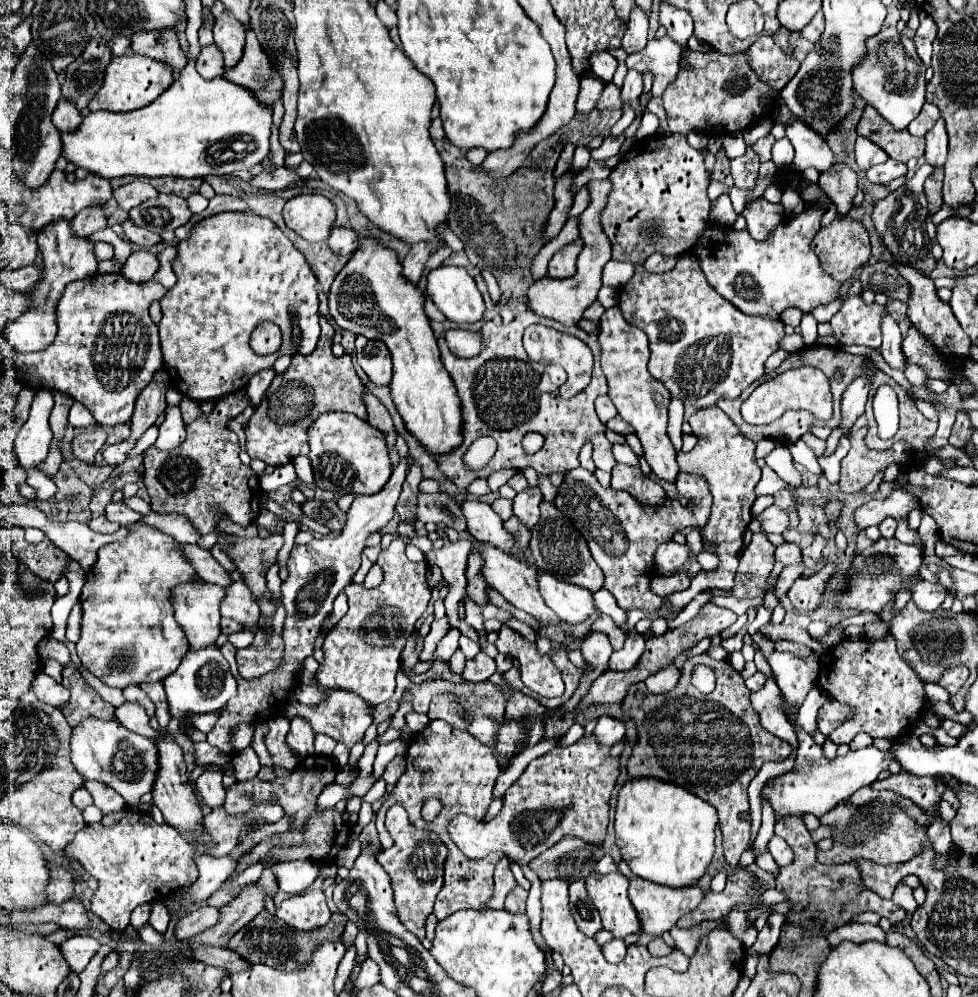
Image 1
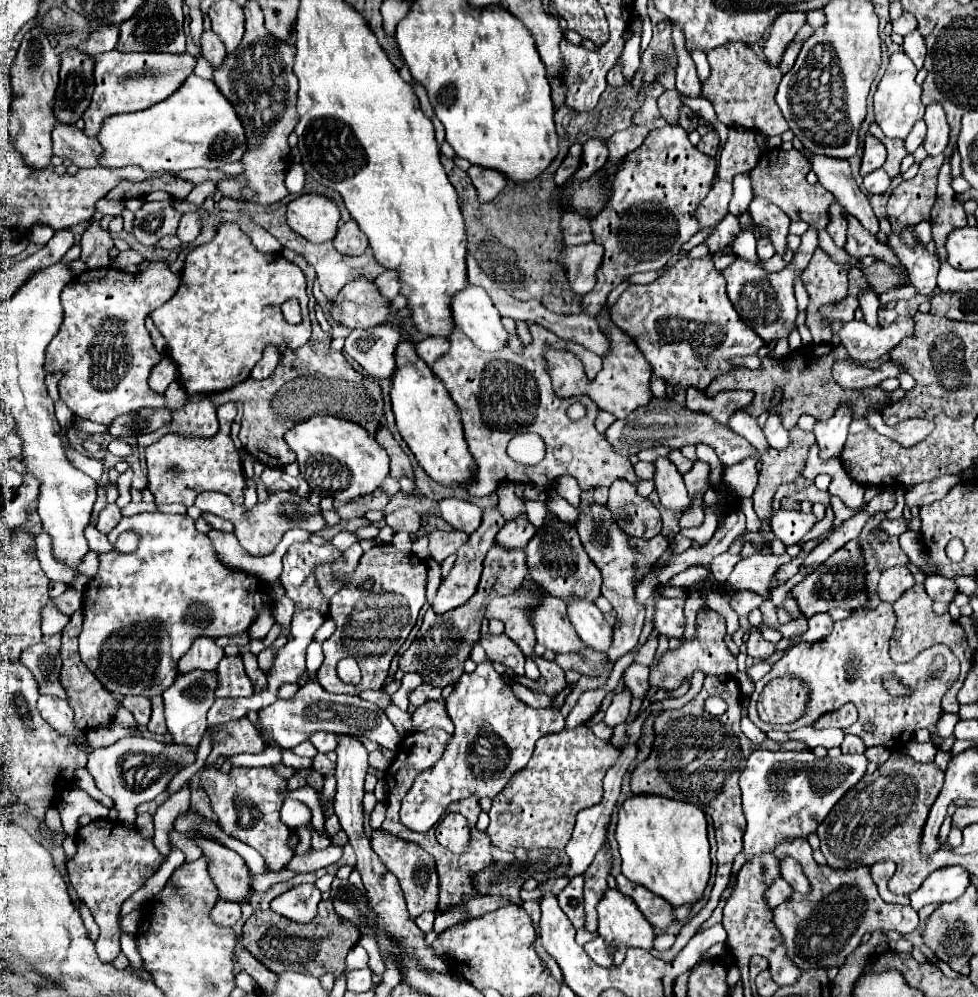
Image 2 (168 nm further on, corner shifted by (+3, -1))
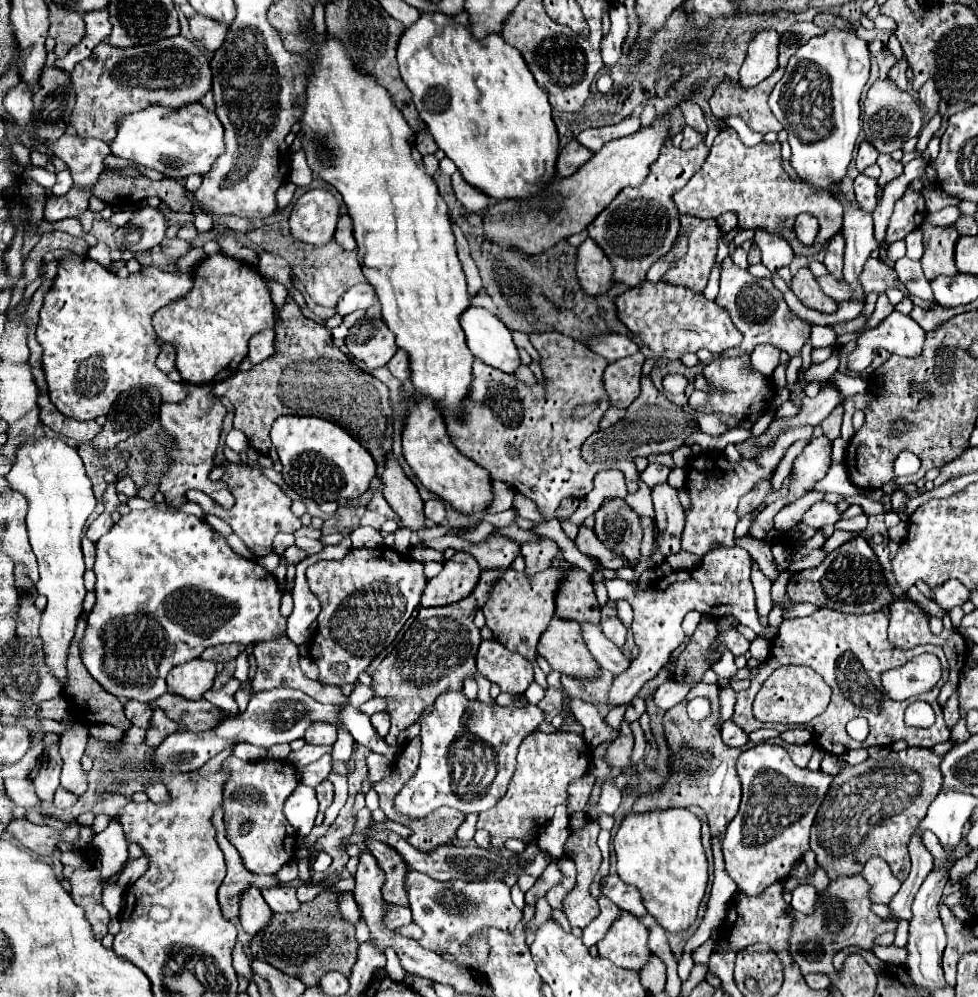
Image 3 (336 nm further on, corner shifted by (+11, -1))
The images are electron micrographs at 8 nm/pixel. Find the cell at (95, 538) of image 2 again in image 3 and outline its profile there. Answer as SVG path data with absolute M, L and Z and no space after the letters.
M82 539L82 553L86 559L86 569L92 569L94 559L96 559L96 543L90 543L90 539Z

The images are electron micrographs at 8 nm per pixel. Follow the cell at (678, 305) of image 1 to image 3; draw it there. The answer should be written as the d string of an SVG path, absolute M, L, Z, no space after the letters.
M644 281L636 287L630 287L626 293L616 297L618 319L640 337L642 343L658 359L680 361L686 353L696 353L698 349L708 349L716 355L738 347L742 343L742 333L730 321L730 315L722 305L696 293L688 287L678 287L666 281Z

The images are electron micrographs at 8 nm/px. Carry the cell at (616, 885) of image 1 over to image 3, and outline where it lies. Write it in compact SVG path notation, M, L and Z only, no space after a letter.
M620 911L620 917L610 925L596 947L600 957L616 963L618 967L640 971L650 957L648 929L638 921L638 917Z

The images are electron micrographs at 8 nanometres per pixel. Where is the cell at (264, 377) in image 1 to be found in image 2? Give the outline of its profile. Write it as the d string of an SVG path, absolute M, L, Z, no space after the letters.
M266 345L266 351L262 353L262 359L254 365L250 375L254 379L266 379L266 377L270 377L272 371L276 369L278 361L280 361L280 349L274 347L274 345Z

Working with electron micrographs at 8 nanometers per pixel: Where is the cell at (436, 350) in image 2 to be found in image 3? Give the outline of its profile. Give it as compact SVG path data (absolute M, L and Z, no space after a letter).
M396 351L396 355L390 359L388 363L392 375L400 381L408 381L410 379L410 357L406 355L406 351Z

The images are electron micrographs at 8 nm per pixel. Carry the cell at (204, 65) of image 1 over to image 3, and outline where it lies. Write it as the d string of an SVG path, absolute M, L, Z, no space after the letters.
M194 15L188 19L190 21L190 31L192 31L192 37L208 51L216 51L224 37L226 37L226 31L228 27L222 27L222 23L214 23L212 19L206 19L204 15Z

